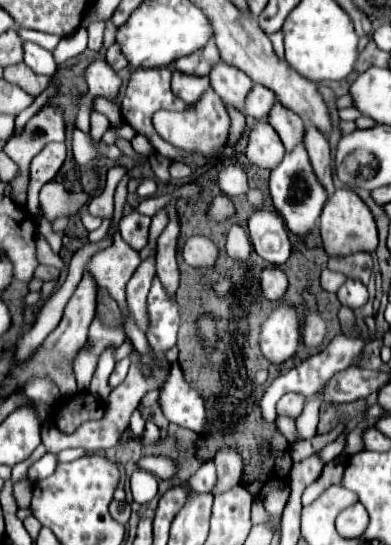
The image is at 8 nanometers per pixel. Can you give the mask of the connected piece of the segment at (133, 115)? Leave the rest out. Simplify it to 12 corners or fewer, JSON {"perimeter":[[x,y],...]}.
{"perimeter":[[168,68],[134,70],[122,116],[168,160],[190,154],[158,138],[156,110],[184,110]]}

